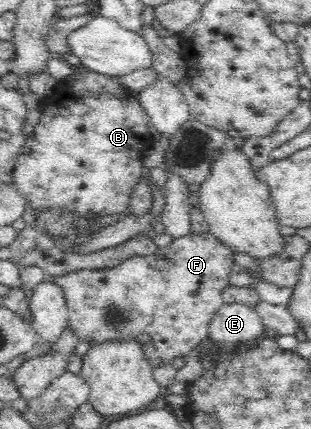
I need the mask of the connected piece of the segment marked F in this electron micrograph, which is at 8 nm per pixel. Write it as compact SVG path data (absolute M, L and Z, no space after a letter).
M210 231L202 234L190 232L187 235L174 239L165 247L159 247L153 255L136 255L123 260L118 266L109 269L74 270L74 272L68 272L68 274L63 274L54 279L56 284L62 287L65 294L66 306L69 312L69 325L67 328L74 331L80 342L93 342L96 345L102 344L102 342L122 342L122 340L128 342L128 340L137 340L142 345L147 362L154 369L158 366L170 365L178 356L188 356L188 352L192 352L193 348L196 348L204 338L209 336L210 321L218 308L225 303L222 294L223 290L229 286L228 276L230 276L233 264L232 249L222 244L222 241L218 240Z

